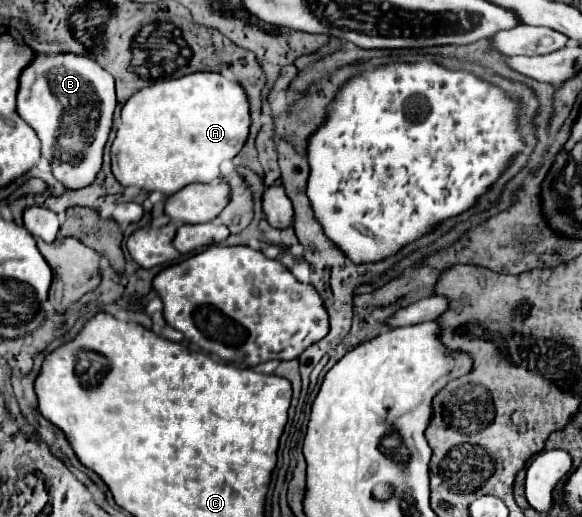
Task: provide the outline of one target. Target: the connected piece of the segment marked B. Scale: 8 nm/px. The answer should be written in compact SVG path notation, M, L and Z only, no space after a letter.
M73 53L53 57L37 55L19 79L17 113L37 131L43 157L51 161L53 175L63 181L67 189L81 189L99 173L115 105L111 73L89 57L77 57Z

